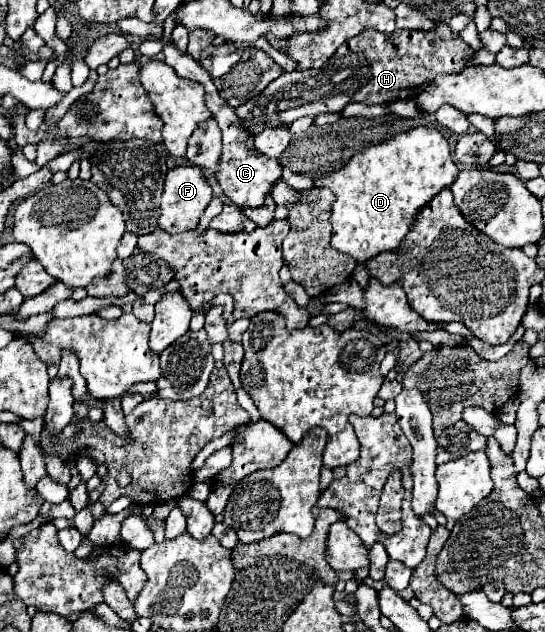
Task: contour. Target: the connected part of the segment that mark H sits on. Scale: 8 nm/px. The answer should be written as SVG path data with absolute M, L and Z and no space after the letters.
M438 22L434 32L396 30L392 34L382 34L378 30L362 30L358 36L344 42L322 70L282 72L262 94L238 106L236 114L246 130L260 134L266 126L278 126L278 122L292 124L302 116L342 112L350 102L388 104L414 98L436 78L436 74L458 74L468 68L474 54L476 52L460 34L452 32L446 22Z

